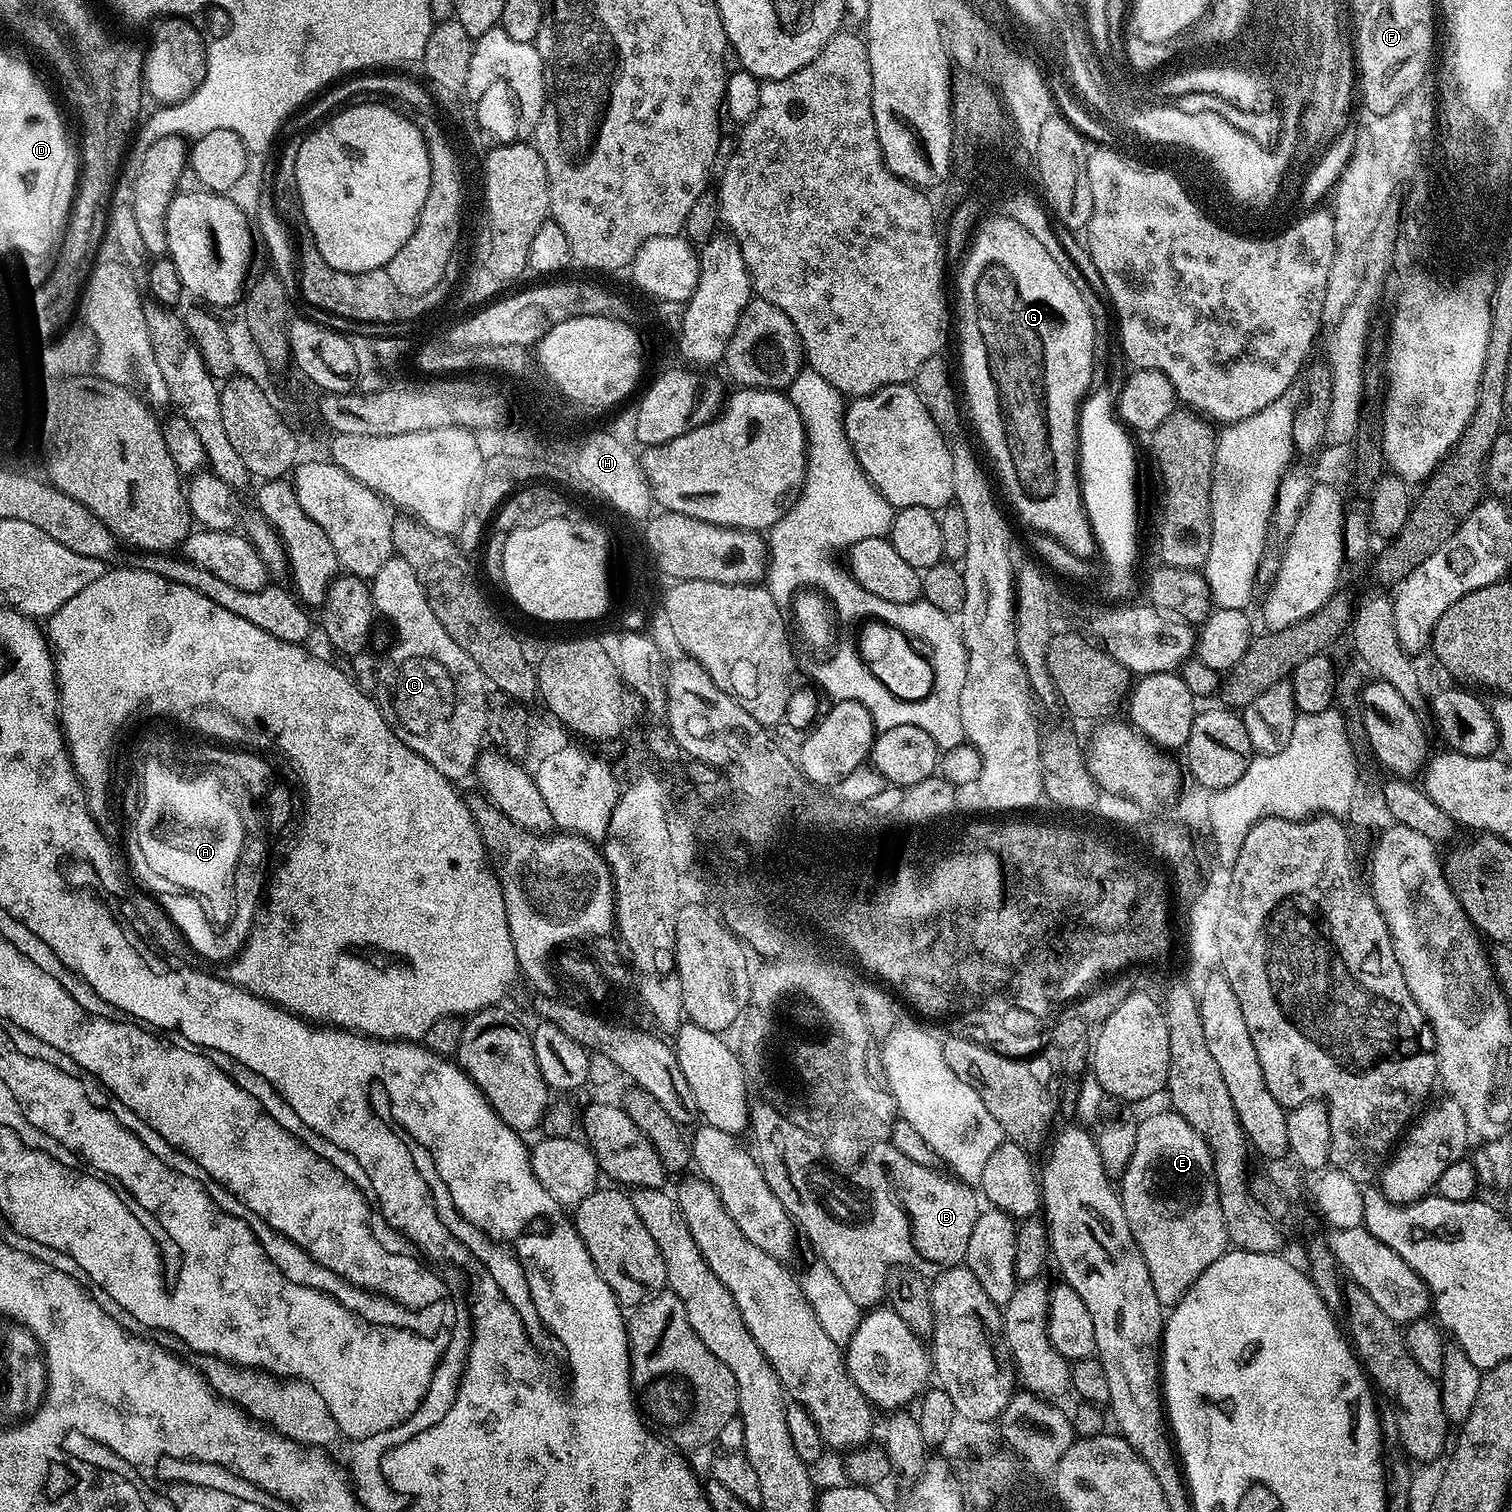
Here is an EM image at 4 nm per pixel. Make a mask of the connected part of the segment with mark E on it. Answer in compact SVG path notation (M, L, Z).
M1173 1110L1146 1117L1141 1124L1135 1125L1135 1130L1133 1154L1118 1180L1120 1201L1126 1222L1130 1222L1130 1230L1138 1242L1138 1250L1142 1250L1142 1258L1146 1258L1146 1270L1150 1270L1154 1294L1158 1294L1160 1304L1171 1306L1181 1300L1206 1266L1218 1262L1218 1258L1230 1248L1222 1206L1219 1205L1212 1152L1198 1130Z

